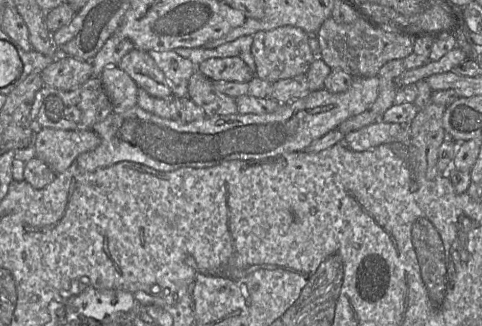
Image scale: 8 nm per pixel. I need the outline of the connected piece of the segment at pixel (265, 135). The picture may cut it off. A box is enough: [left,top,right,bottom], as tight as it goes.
[76,76,379,172]

